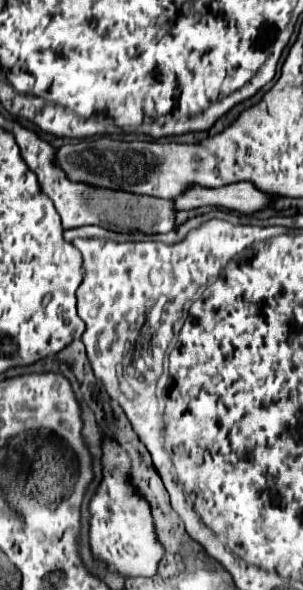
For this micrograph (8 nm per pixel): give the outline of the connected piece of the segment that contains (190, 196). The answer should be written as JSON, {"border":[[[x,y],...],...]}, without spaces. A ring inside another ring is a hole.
{"border":[[[233,182],[221,188],[201,188],[193,184],[181,196],[173,198],[173,204],[175,210],[191,210],[199,206],[223,206],[227,210],[251,214],[267,206],[269,200],[271,196],[257,190],[251,182]]]}

